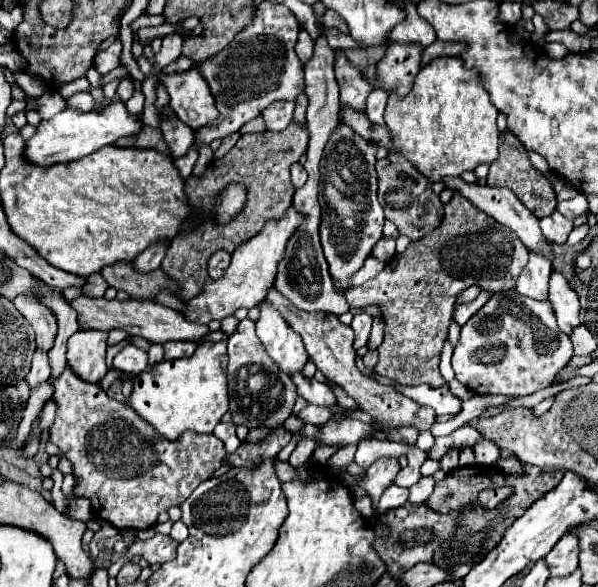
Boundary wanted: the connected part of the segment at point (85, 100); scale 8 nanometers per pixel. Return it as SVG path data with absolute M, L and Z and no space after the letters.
M78 93L78 95L74 95L70 101L68 101L68 107L76 107L76 109L82 109L82 111L92 111L92 109L96 109L96 107L102 107L102 105L108 105L108 103L112 103L112 101L118 101L118 95L114 95L114 99L102 99L100 103L96 103L92 97L90 97L90 93Z

